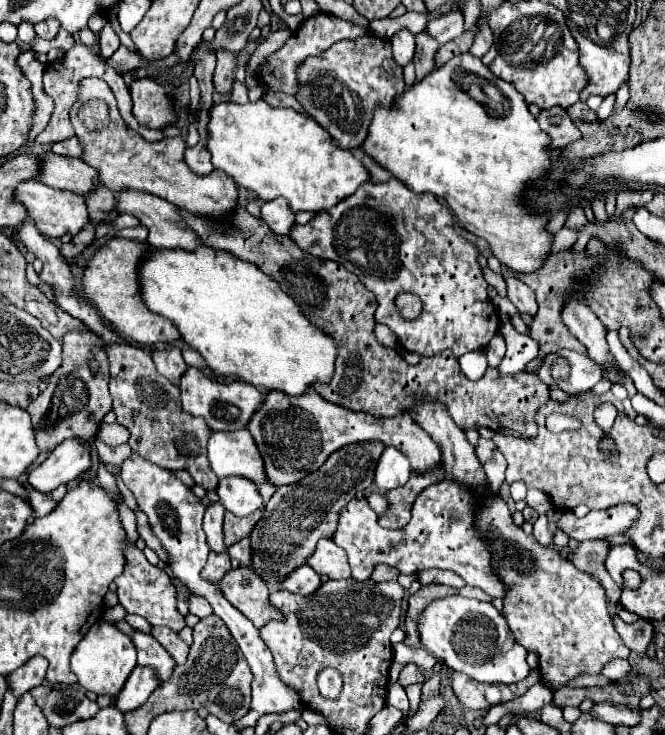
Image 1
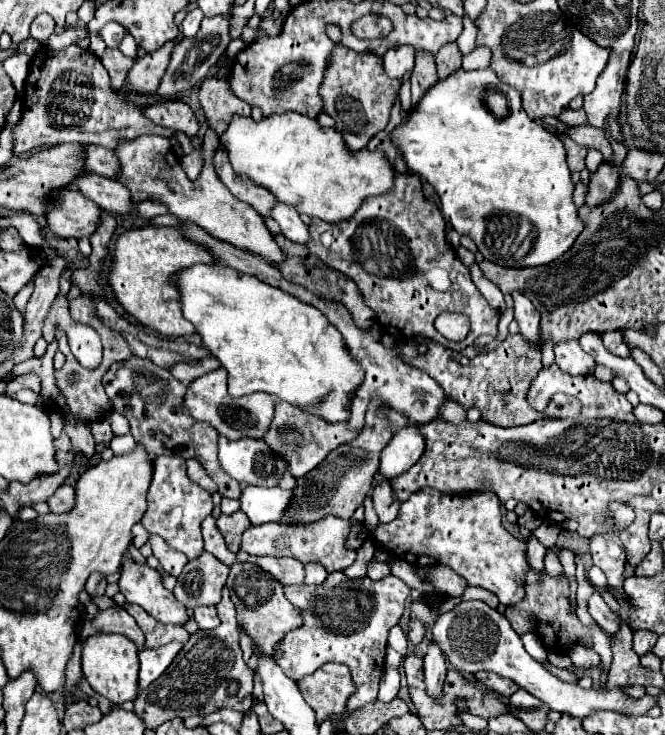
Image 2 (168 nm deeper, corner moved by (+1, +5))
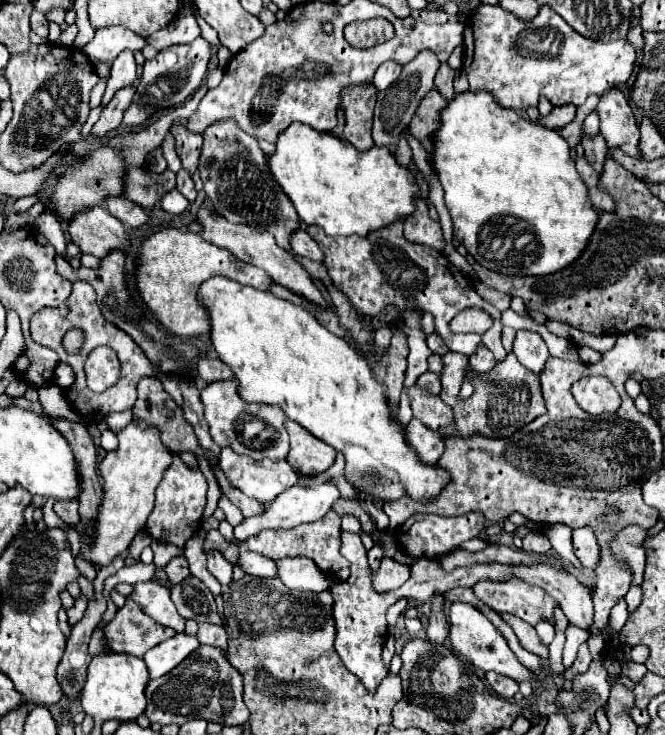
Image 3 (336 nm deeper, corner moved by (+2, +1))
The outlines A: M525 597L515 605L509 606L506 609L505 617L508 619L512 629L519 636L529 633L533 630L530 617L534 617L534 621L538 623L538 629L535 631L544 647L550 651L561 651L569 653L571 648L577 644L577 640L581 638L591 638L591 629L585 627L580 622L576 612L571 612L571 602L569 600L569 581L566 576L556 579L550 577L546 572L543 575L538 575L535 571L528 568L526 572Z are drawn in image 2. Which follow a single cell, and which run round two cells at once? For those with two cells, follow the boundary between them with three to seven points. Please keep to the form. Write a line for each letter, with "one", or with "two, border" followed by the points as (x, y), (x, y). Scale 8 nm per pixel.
A: one

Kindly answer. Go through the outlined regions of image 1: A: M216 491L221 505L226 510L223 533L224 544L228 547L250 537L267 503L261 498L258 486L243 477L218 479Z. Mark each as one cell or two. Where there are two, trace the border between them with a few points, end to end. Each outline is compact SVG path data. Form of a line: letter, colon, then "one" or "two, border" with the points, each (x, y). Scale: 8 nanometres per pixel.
A: two, border (263, 509), (258, 508), (244, 516), (226, 511)

